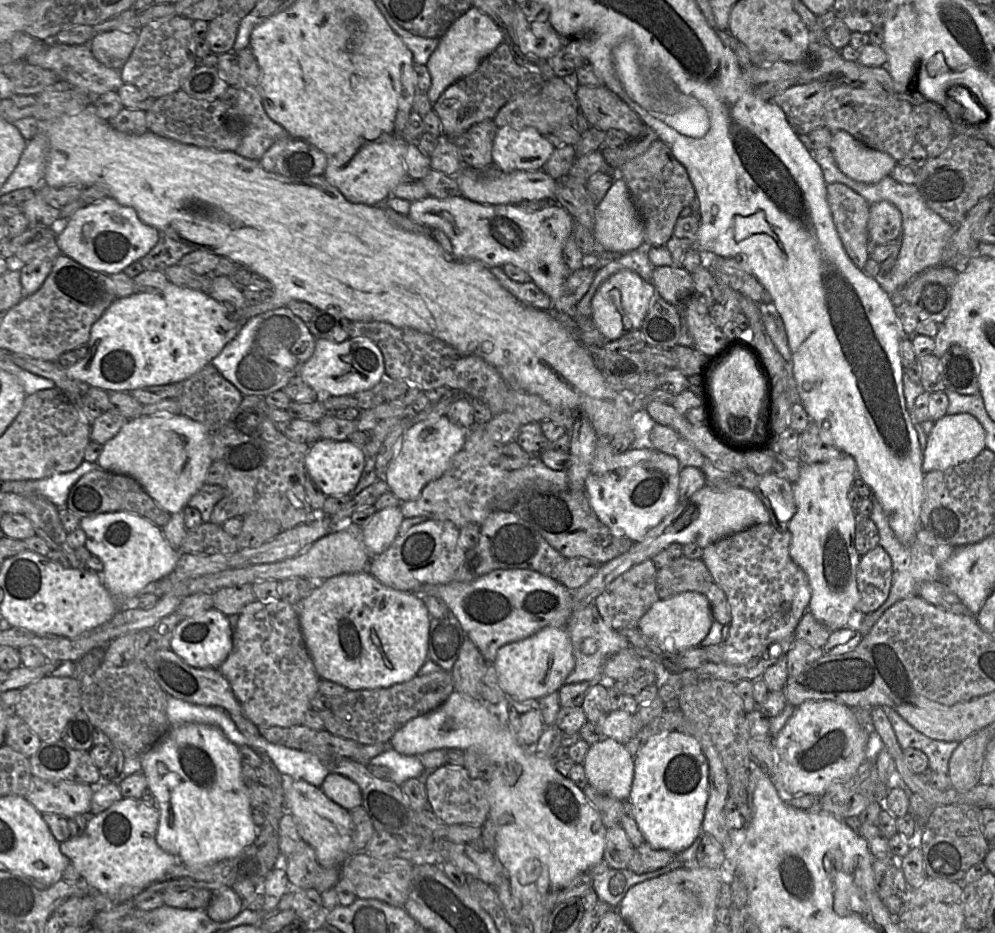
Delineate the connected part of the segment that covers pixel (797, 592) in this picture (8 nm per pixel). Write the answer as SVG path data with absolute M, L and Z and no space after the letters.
M765 523L721 538L703 549L701 560L711 573L714 583L725 593L731 609L729 637L722 643L723 663L746 664L762 655L771 644L794 637L800 619L808 610L811 589L806 574L790 557L790 542L789 531L781 532L772 524Z

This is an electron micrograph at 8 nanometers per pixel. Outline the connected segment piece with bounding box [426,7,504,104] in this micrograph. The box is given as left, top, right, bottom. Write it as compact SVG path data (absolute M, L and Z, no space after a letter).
M472 7L458 18L440 38L438 47L426 64L432 78L431 87L427 92L431 103L434 104L450 85L473 73L482 59L503 42L501 29L481 10Z

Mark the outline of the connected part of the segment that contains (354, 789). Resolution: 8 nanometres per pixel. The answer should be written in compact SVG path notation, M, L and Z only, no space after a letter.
M330 772L320 789L348 812L362 803L359 785L341 774Z

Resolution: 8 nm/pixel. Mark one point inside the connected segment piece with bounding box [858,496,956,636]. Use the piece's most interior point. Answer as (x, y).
(920, 561)

